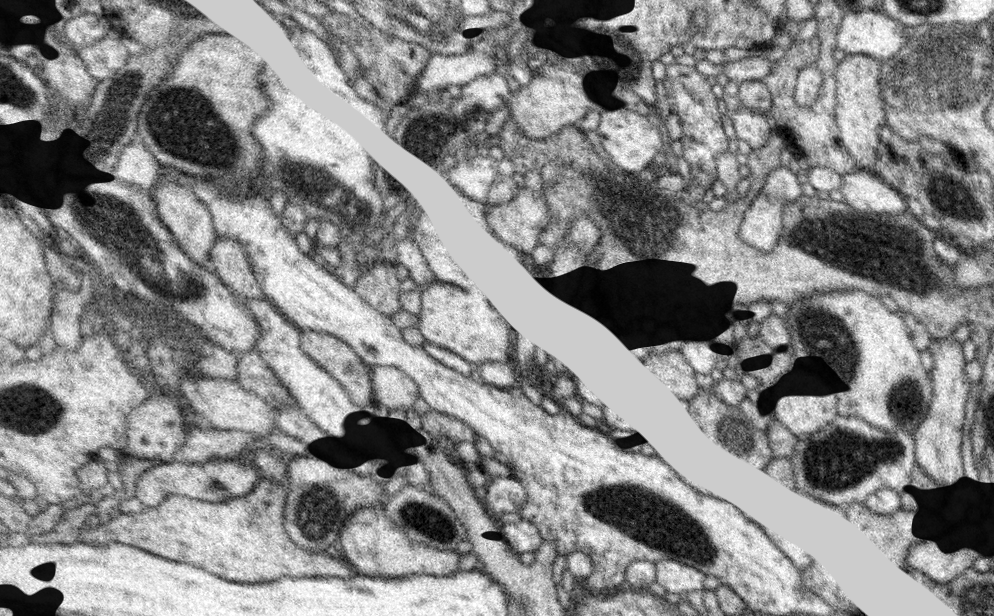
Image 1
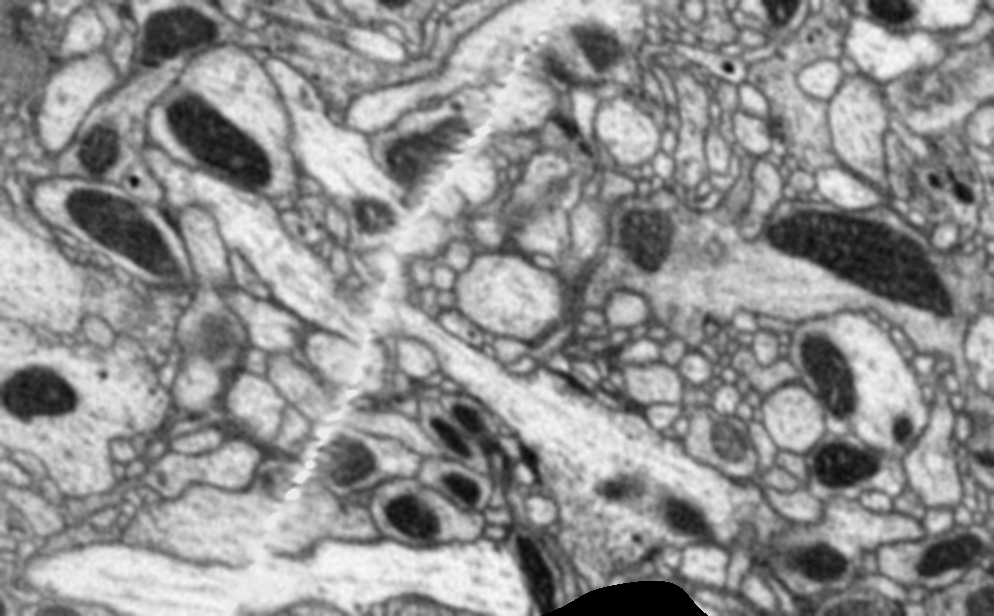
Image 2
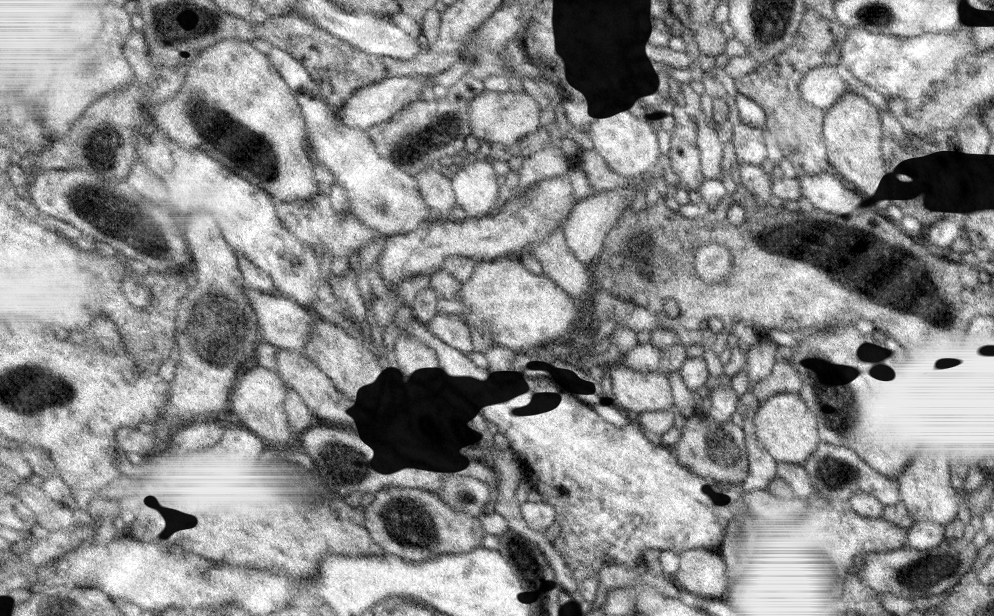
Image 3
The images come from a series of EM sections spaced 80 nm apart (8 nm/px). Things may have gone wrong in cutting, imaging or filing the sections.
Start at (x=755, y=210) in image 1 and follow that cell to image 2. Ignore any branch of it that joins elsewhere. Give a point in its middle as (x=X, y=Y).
(x=768, y=194)

